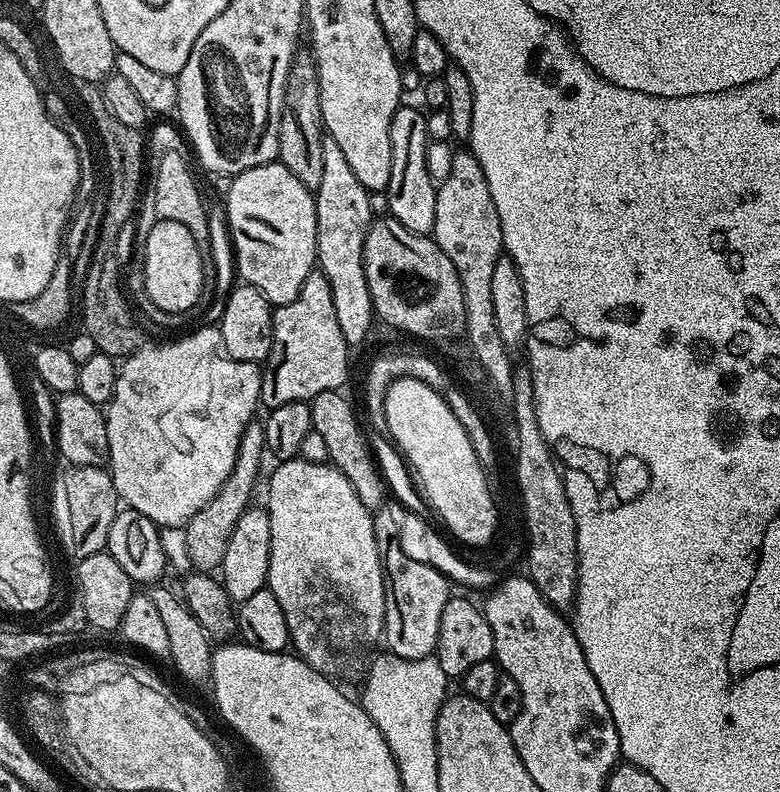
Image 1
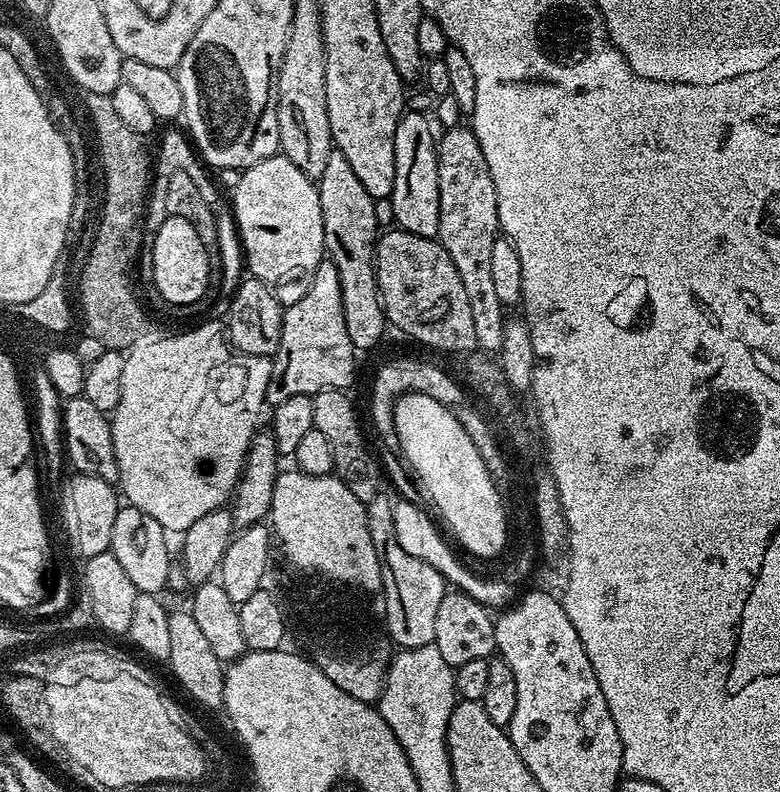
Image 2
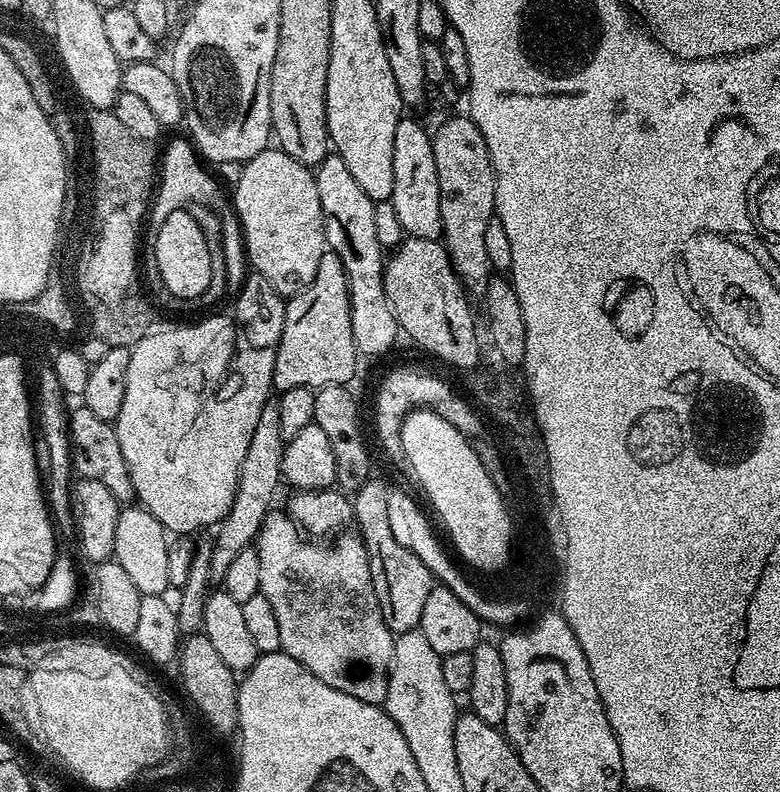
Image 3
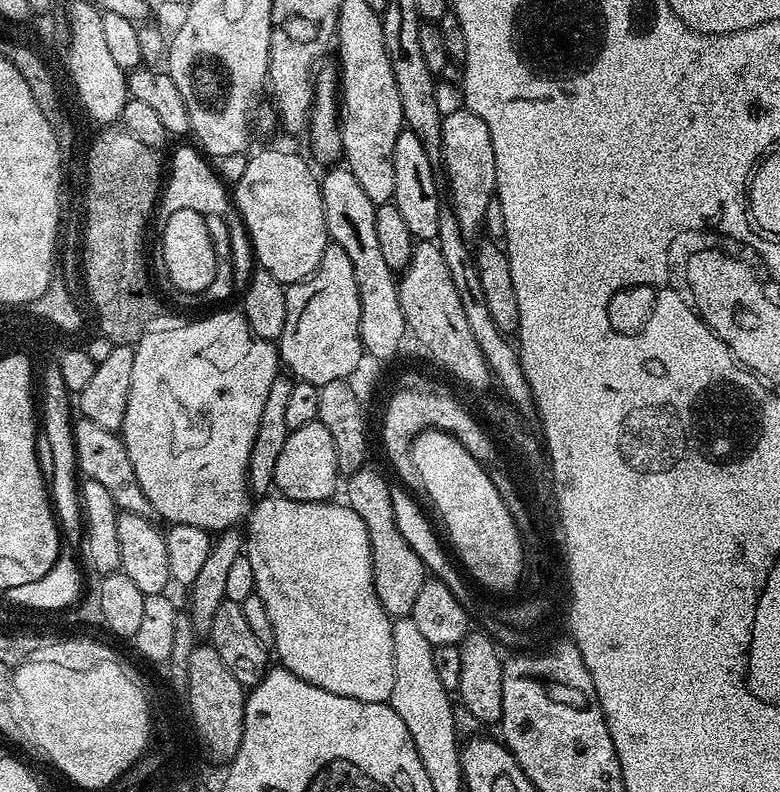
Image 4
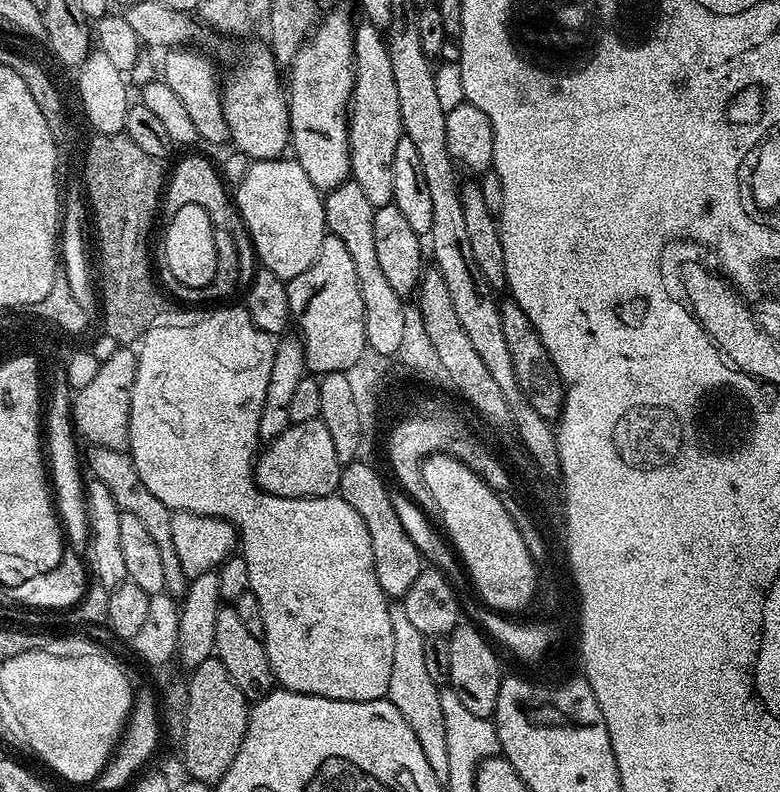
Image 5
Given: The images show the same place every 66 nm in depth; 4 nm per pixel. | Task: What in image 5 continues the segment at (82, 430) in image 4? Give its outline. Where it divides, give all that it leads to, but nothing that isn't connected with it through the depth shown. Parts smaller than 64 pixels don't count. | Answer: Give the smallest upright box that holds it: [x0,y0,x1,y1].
[86,447,189,597]

